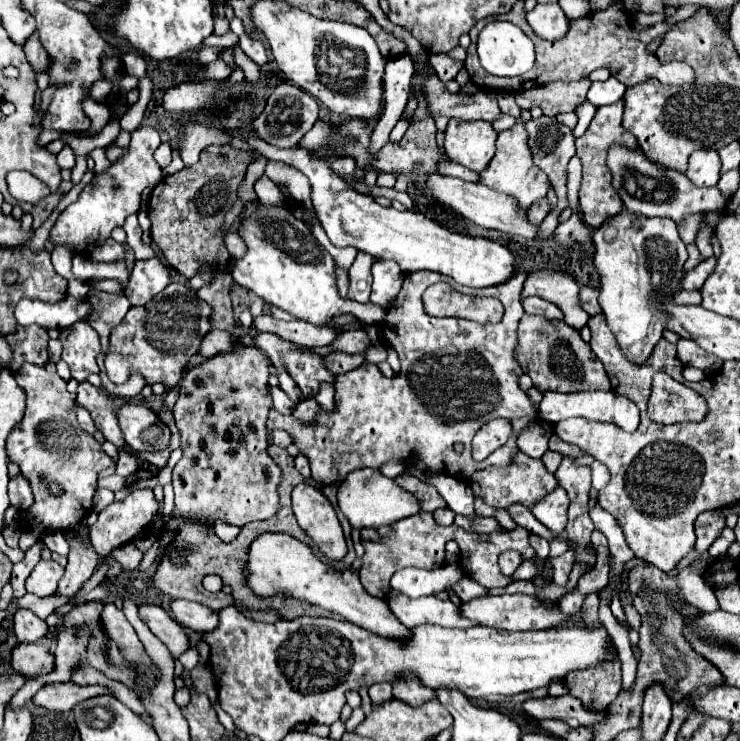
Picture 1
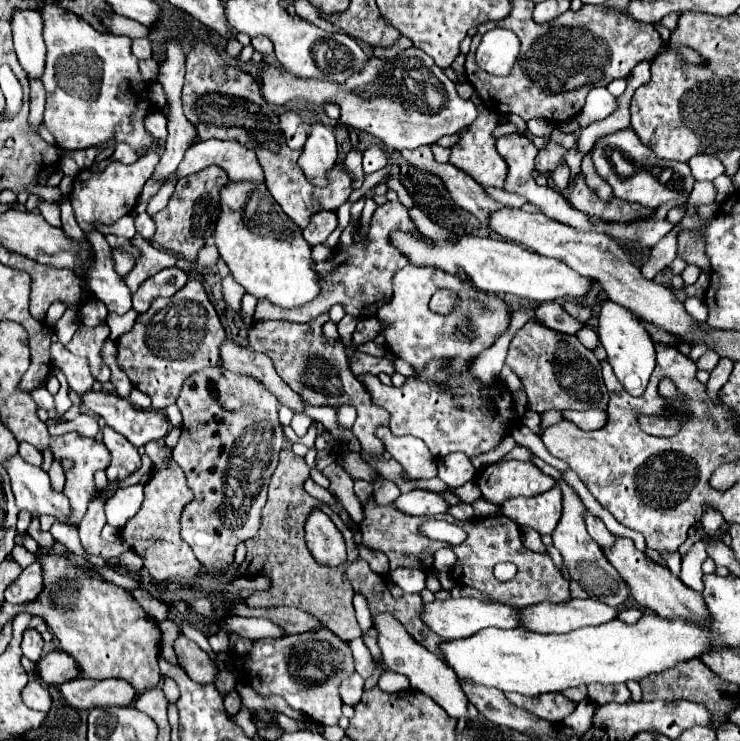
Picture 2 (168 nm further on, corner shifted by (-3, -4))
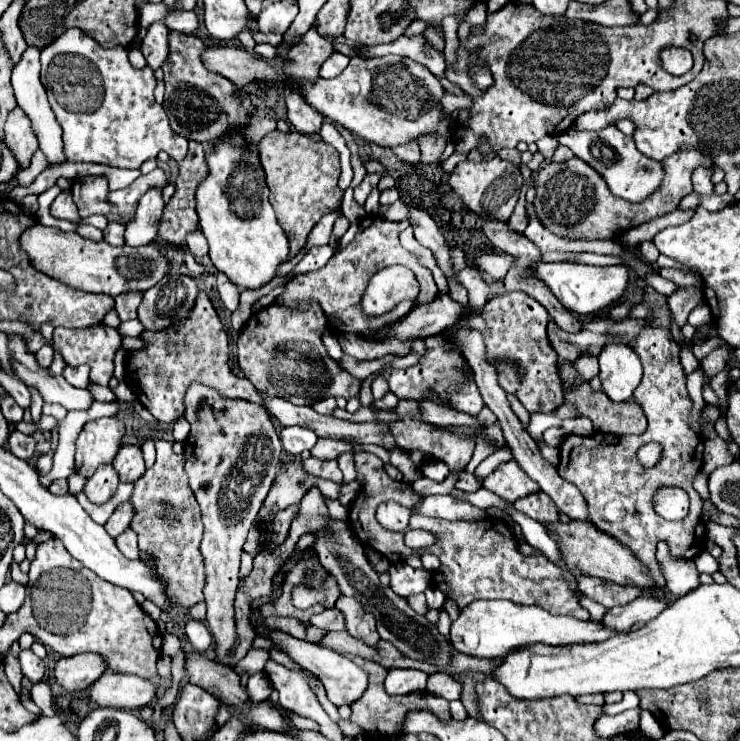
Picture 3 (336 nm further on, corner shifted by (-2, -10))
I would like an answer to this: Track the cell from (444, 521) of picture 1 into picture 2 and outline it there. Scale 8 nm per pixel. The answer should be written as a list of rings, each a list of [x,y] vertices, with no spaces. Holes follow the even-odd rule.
[[[457,504],[457,506],[449,508],[449,514],[457,520],[469,520],[473,516],[473,508],[471,508],[471,504]]]

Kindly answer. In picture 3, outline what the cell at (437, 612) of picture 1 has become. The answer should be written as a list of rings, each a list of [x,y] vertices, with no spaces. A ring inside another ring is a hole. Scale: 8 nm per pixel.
[[[476,600],[460,610],[450,628],[450,640],[458,652],[482,658],[496,658],[498,654],[506,654],[506,650],[514,650],[528,642],[566,646],[578,642],[602,642],[614,634],[614,630],[606,630],[592,620],[582,622],[570,616],[552,616],[538,606],[520,606],[510,600]]]

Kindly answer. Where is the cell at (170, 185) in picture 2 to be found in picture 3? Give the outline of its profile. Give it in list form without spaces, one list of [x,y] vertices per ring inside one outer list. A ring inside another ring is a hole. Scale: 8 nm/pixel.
[[[70,28],[70,30],[64,30],[52,44],[48,44],[44,50],[42,50],[42,84],[48,92],[48,102],[56,114],[56,120],[58,124],[62,126],[62,140],[64,140],[64,154],[66,154],[66,160],[68,162],[96,162],[96,164],[106,164],[106,166],[116,166],[116,168],[124,168],[124,166],[136,166],[136,160],[140,160],[140,150],[146,150],[146,144],[160,144],[162,148],[158,150],[164,150],[168,152],[174,160],[184,160],[186,154],[188,154],[188,140],[184,136],[176,136],[170,128],[170,122],[168,122],[168,114],[164,110],[164,106],[156,104],[154,100],[154,86],[156,86],[156,78],[154,78],[154,72],[150,66],[138,70],[130,64],[128,60],[128,54],[126,54],[126,48],[122,46],[114,46],[114,48],[102,48],[98,46],[98,42],[94,42],[94,38],[90,38],[88,34],[84,34],[82,30],[78,28]]]

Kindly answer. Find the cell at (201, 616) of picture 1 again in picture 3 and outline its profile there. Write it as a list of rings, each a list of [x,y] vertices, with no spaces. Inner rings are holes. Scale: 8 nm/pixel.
[[[270,630],[270,632],[266,634],[266,638],[268,638],[276,648],[280,648],[284,654],[288,654],[294,662],[298,662],[302,668],[314,672],[314,674],[322,680],[322,684],[324,684],[324,688],[326,688],[326,694],[328,694],[328,700],[330,700],[332,704],[336,704],[336,706],[348,704],[348,706],[350,706],[352,702],[356,702],[356,700],[366,692],[368,676],[366,676],[366,672],[364,672],[362,668],[358,668],[350,658],[340,656],[340,654],[336,654],[336,652],[332,652],[332,650],[320,648],[320,646],[316,646],[316,644],[310,644],[310,642],[306,642],[306,640],[298,640],[298,638],[290,636],[290,634],[282,632],[282,630]]]

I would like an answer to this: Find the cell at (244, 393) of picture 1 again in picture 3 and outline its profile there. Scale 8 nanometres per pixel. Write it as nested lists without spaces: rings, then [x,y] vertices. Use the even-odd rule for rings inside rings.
[[[192,382],[186,390],[184,418],[192,426],[184,442],[184,470],[200,504],[204,524],[200,552],[206,568],[206,624],[218,644],[216,662],[222,662],[236,644],[234,596],[240,580],[238,568],[242,546],[250,528],[256,524],[256,516],[278,474],[282,442],[270,414],[260,404],[222,396],[216,388],[200,382]]]

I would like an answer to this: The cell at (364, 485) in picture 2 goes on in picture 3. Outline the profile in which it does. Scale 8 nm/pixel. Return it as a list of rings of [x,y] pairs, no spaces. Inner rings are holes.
[[[348,452],[341,454],[338,458],[338,465],[343,473],[343,482],[344,483],[350,483],[354,480],[356,480],[356,469],[355,469],[355,463],[353,461],[353,452]]]

